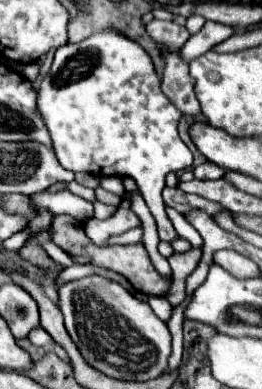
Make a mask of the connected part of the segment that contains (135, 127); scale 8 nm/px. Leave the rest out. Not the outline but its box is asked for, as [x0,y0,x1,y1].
[37,30,193,242]

